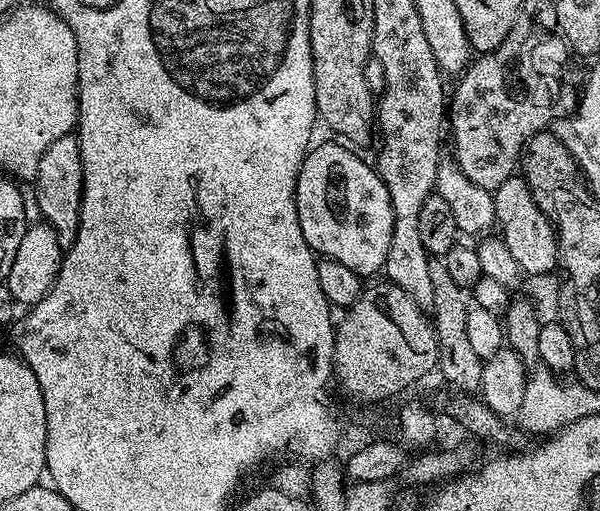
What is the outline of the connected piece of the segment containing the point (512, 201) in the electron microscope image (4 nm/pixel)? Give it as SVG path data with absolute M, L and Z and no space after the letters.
M517 173L507 177L507 181L503 181L503 185L499 185L497 190L493 192L493 204L495 205L495 217L497 218L496 226L501 227L501 230L499 230L500 239L506 243L508 252L521 266L522 272L529 277L530 275L545 275L548 271L556 272L558 270L557 233L554 224L539 209L539 205L524 177Z

